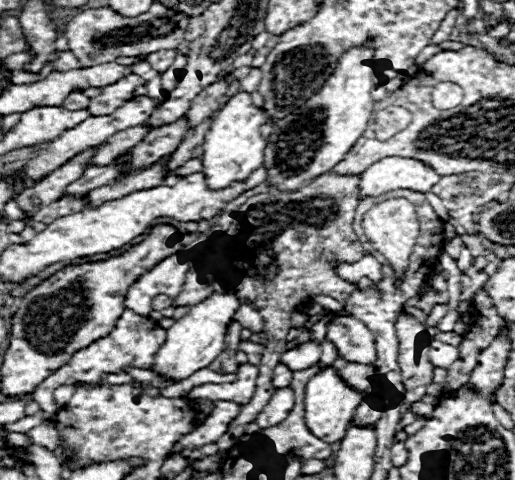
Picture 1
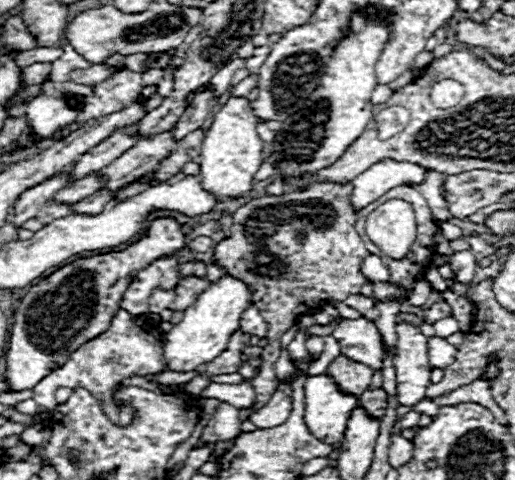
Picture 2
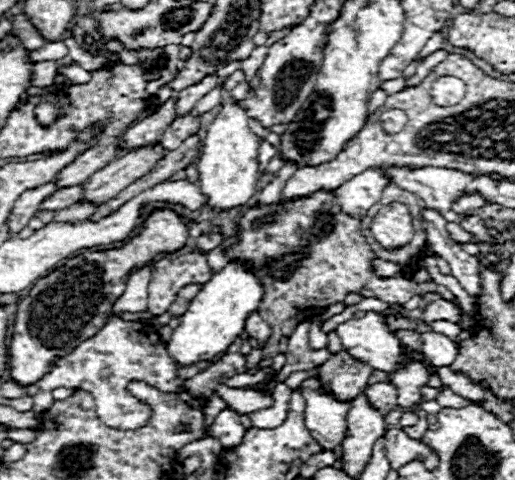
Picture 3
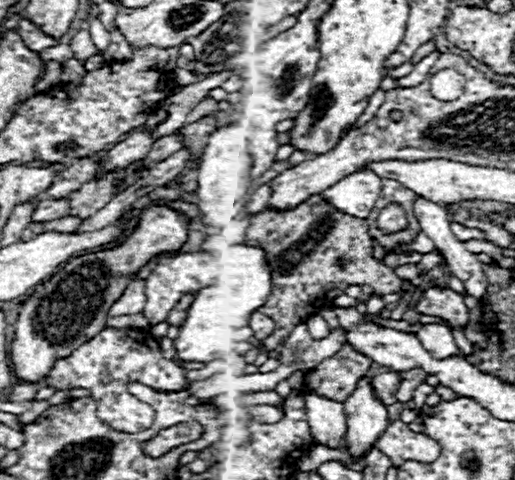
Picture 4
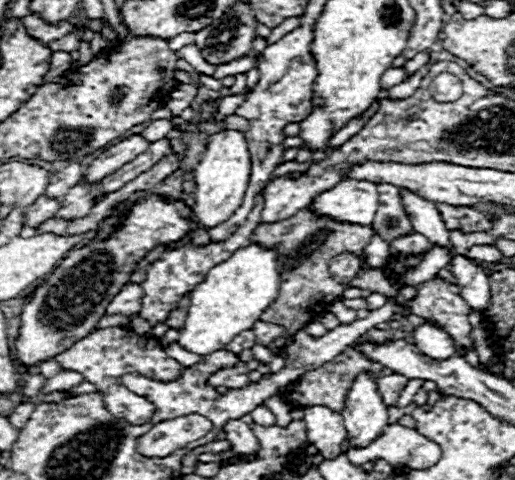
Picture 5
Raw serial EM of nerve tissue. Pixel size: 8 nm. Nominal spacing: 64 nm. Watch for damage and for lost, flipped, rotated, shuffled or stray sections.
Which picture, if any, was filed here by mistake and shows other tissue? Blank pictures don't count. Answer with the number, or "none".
none

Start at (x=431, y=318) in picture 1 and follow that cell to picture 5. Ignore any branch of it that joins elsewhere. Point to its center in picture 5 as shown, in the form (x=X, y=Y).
(x=435, y=302)

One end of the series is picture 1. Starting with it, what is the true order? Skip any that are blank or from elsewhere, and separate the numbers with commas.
1, 2, 3, 4, 5

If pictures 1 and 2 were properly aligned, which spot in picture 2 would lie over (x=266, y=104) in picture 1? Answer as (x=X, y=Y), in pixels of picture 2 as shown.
(x=266, y=104)

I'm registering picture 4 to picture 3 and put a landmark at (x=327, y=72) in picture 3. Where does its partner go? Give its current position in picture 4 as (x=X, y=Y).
(x=327, y=67)

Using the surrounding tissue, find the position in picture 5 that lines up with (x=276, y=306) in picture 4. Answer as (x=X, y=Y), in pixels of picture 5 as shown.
(x=276, y=311)

